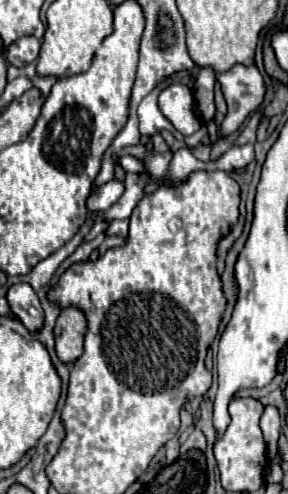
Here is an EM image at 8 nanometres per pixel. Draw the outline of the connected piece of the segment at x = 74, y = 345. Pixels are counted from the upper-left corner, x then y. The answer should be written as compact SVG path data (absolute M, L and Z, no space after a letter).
M66 307L60 311L54 327L56 353L62 361L72 363L82 355L82 343L88 331L86 315L78 307Z

